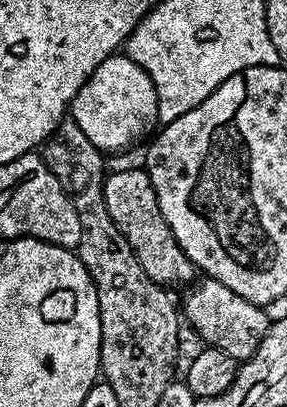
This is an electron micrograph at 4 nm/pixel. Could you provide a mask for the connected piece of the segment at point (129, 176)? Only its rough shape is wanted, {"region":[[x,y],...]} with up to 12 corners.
{"region":[[143,168],[104,179],[110,220],[142,272],[187,287],[196,265],[174,240]]}

